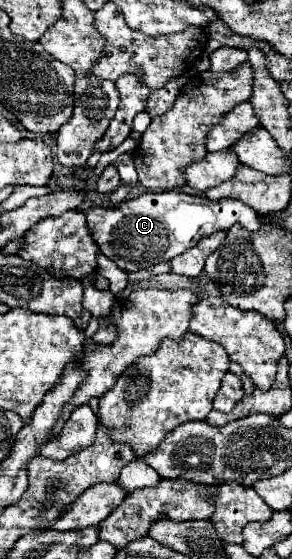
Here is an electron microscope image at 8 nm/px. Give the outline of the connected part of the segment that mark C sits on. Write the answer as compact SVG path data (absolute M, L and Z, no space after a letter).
M182 191L144 193L114 207L96 205L88 209L86 219L100 251L128 273L148 269L162 261L170 261L172 257L188 251L202 237L212 235L220 229L228 231L234 223L240 223L248 231L260 229L260 217L256 215L256 211L240 201L222 199L218 203L212 203L206 197L196 197Z

